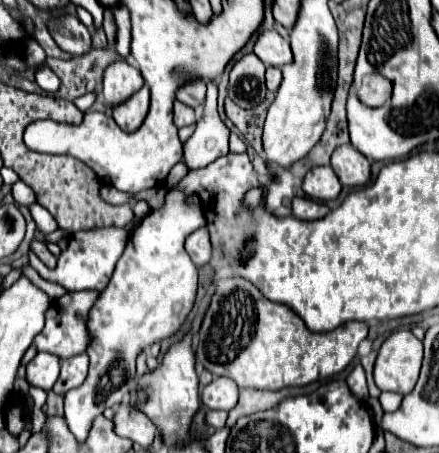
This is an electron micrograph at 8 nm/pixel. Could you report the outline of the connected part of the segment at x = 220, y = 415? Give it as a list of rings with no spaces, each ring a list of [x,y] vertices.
[[[206,411],[204,421],[206,421],[206,425],[210,425],[214,429],[222,429],[226,425],[226,417],[228,417],[226,411]]]

